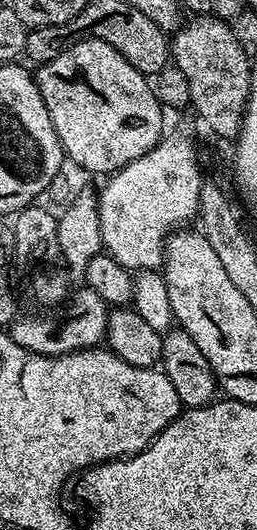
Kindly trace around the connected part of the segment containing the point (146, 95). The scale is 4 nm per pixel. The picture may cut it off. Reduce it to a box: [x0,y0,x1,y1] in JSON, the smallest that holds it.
[36,38,166,176]

